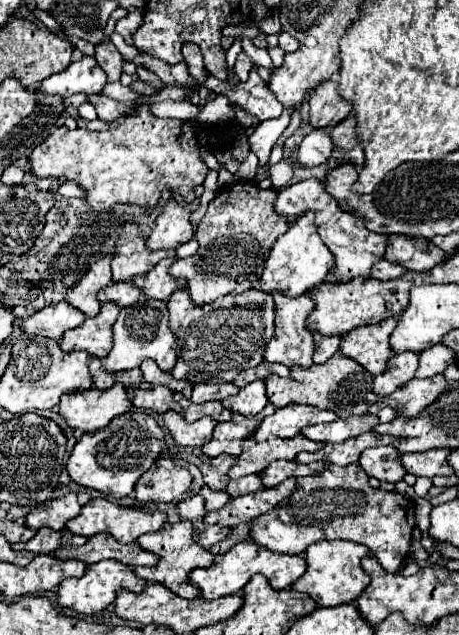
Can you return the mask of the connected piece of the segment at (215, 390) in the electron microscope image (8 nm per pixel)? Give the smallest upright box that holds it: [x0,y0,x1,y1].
[191,382,239,404]

